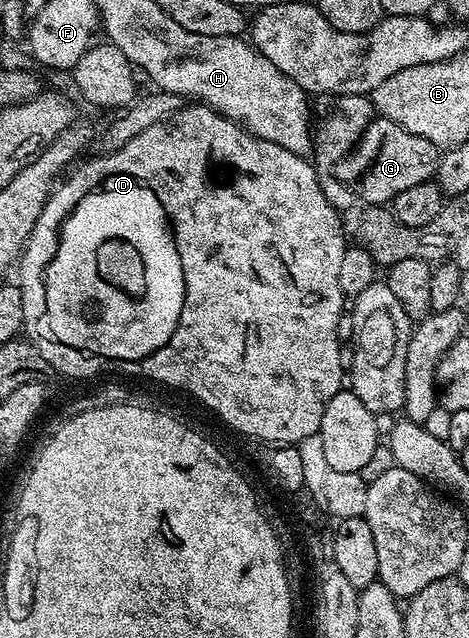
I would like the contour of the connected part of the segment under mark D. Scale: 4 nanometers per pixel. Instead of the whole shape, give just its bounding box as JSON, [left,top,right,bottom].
[16,104,348,444]

